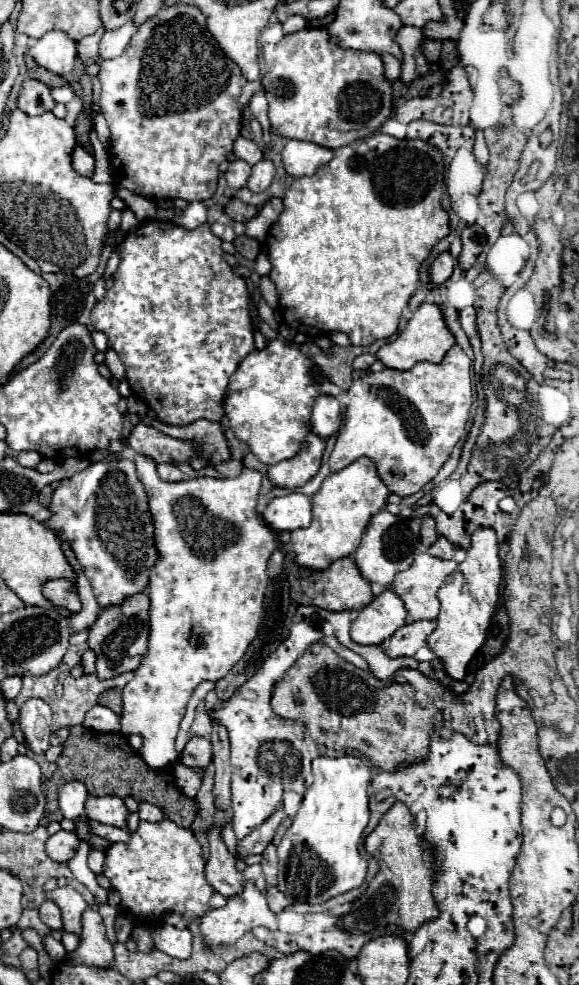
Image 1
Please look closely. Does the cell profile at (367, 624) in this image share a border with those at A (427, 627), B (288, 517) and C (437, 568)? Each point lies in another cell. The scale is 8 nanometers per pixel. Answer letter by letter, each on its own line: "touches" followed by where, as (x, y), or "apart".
A: touches (394, 632)
B: apart
C: touches (401, 599)

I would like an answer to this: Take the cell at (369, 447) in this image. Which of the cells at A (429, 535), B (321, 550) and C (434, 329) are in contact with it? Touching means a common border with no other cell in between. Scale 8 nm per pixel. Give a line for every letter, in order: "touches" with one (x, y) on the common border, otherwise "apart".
A: apart
B: touches (375, 466)
C: touches (420, 361)

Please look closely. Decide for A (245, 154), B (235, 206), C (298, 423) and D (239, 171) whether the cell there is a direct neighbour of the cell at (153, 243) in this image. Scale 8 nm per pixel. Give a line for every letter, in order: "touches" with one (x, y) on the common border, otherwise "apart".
A: apart
B: apart
C: touches (230, 378)
D: apart

